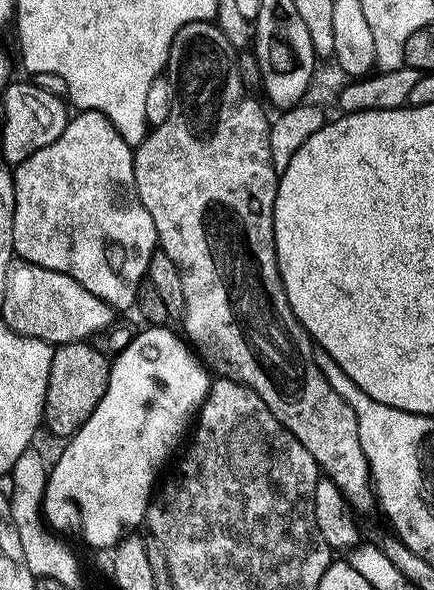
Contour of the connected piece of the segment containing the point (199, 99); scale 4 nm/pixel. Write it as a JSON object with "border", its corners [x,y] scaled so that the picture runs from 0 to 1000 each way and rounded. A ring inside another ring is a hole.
{"border":[[[495,39],[440,41],[410,51],[410,58],[401,64],[396,88],[387,95],[387,115],[401,124],[408,176],[401,180],[392,200],[382,200],[382,207],[373,207],[373,214],[348,219],[329,244],[311,253],[313,320],[327,336],[327,349],[336,349],[336,356],[346,356],[346,369],[355,369],[355,383],[369,398],[369,420],[392,437],[401,437],[401,444],[419,464],[419,492],[429,492],[429,532],[419,544],[419,554],[433,561],[435,571],[431,569],[431,575],[447,585],[459,608],[500,639],[537,644],[585,659],[588,666],[604,675],[604,681],[613,681],[618,693],[641,708],[641,715],[650,715],[650,722],[659,729],[668,729],[668,736],[677,736],[677,742],[687,742],[687,749],[696,749],[696,756],[705,756],[705,763],[714,763],[714,769],[735,790],[740,802],[783,825],[783,832],[790,834],[813,863],[823,869],[848,868],[857,859],[862,863],[869,859],[871,842],[857,819],[857,792],[843,776],[843,763],[834,763],[829,707],[820,703],[820,697],[802,683],[802,673],[779,668],[779,661],[770,661],[770,654],[760,654],[751,634],[742,634],[728,612],[730,585],[710,568],[707,559],[687,546],[687,539],[668,519],[668,505],[659,498],[659,485],[645,463],[645,446],[636,429],[636,337],[645,320],[647,293],[636,290],[622,254],[627,212],[622,197],[608,192],[606,180],[588,169],[592,164],[571,156],[567,146],[560,144],[560,129],[551,122],[544,103],[546,86],[514,51]]]}

